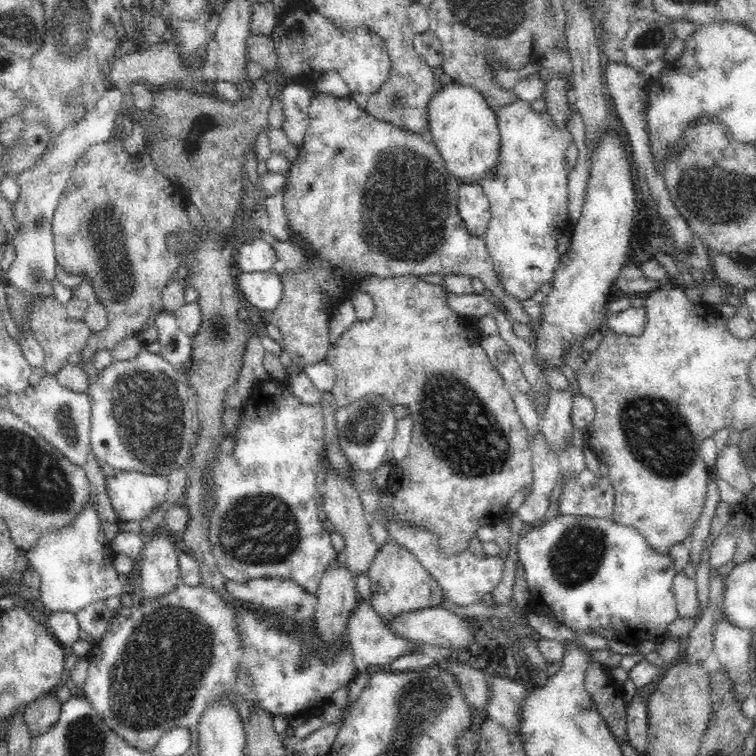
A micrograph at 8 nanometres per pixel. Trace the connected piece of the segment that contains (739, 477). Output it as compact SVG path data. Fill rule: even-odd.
M726 443L724 448L719 450L715 466L720 478L735 489L747 491L755 486L749 477L746 463L743 462L737 445L730 446Z

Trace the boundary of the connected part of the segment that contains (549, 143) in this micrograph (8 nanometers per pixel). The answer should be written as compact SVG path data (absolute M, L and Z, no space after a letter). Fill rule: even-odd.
M517 97L514 103L508 104L508 106L501 108L501 110L497 112L498 130L501 138L501 156L497 166L492 170L492 174L487 174L485 179L480 182L485 195L488 197L491 212L491 220L487 232L485 233L484 242L487 245L499 282L501 282L501 287L505 289L507 295L520 301L530 299L539 290L541 283L546 282L550 284L551 278L554 276L555 266L558 264L561 257L557 252L558 238L560 238L560 234L564 232L564 228L569 225L568 174L570 170L566 169L564 154L566 154L567 148L572 144L573 138L568 130L559 130L559 127L555 126L554 122L551 122L551 119L548 118L544 110L536 113L530 105L531 103L527 103Z

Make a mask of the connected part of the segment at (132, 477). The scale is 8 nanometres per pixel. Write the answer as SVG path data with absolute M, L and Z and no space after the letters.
M135 469L116 471L106 479L106 492L119 520L140 522L167 504L168 478Z

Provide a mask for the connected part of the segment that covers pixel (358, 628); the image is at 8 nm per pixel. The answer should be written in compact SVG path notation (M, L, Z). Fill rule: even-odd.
M370 600L358 604L352 610L352 614L348 618L348 628L346 628L346 634L343 638L349 642L353 650L354 666L356 667L354 674L356 676L364 672L370 664L372 666L390 666L391 662L400 656L408 655L413 651L422 652L424 650L422 643L418 643L409 637L394 634L394 631L379 618L379 614L371 607Z

